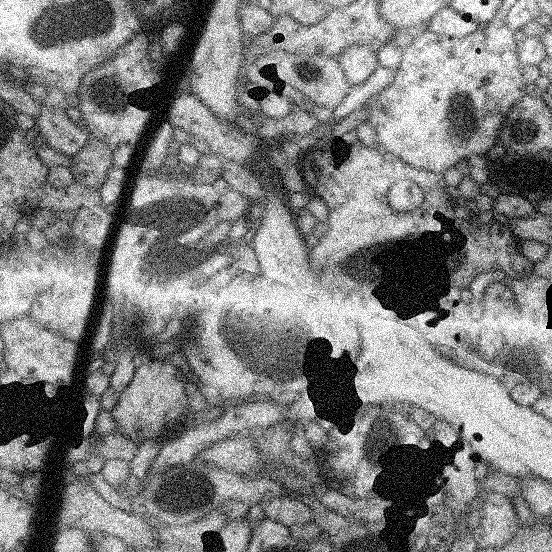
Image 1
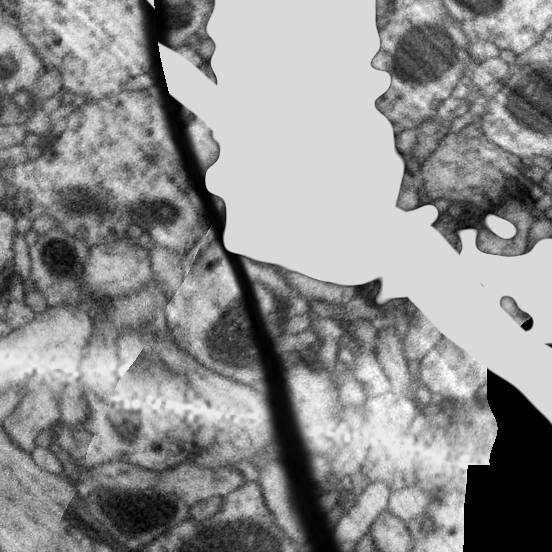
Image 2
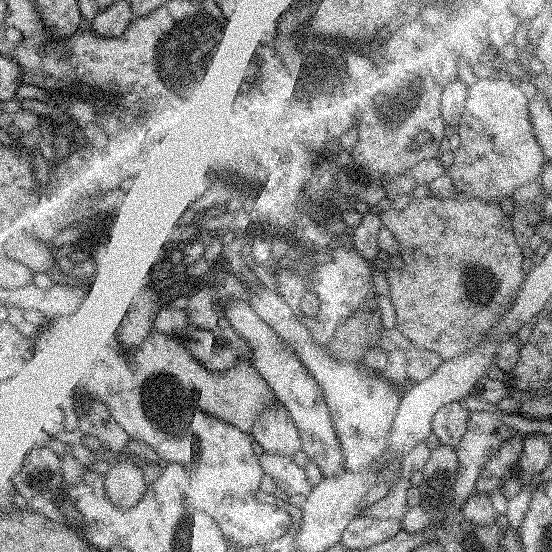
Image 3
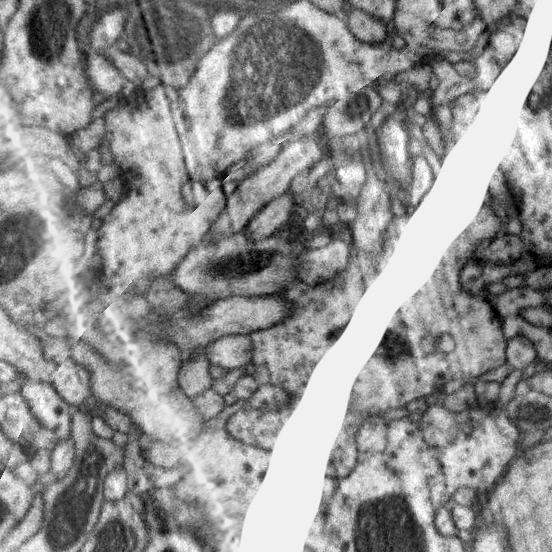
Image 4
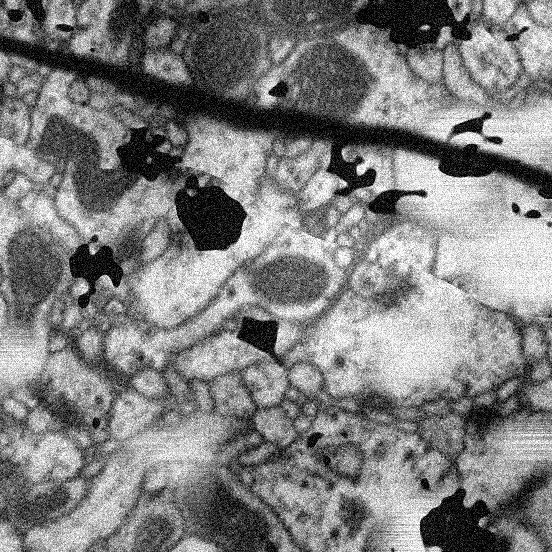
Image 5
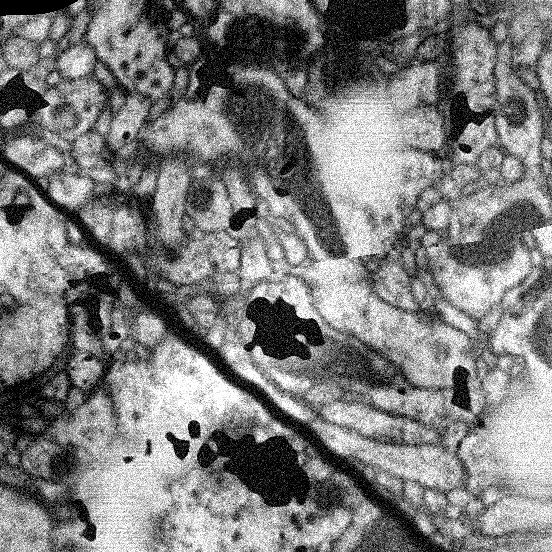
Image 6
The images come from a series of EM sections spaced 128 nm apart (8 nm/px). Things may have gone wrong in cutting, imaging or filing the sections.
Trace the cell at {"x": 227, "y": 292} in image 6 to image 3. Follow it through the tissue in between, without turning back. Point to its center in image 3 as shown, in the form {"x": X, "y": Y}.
{"x": 300, "y": 395}

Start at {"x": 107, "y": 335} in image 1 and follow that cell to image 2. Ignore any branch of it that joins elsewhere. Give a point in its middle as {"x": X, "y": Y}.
{"x": 387, "y": 344}

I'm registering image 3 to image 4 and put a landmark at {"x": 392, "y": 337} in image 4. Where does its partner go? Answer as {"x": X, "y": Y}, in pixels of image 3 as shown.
{"x": 162, "y": 381}

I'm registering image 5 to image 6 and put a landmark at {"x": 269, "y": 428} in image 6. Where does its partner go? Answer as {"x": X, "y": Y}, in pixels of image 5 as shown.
{"x": 342, "y": 392}

